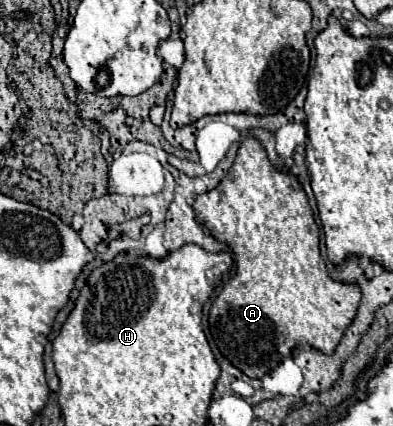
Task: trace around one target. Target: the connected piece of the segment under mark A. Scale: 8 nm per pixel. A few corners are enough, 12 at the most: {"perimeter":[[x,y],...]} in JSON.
{"perimeter":[[245,138],[201,224],[237,272],[209,310],[261,380],[333,354],[359,288],[327,276],[299,180]]}

